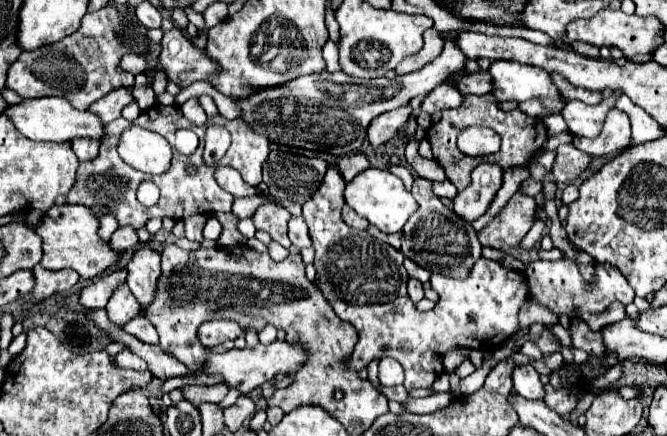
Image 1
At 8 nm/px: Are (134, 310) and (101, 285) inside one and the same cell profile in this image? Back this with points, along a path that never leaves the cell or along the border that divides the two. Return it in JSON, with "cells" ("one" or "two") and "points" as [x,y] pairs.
{"cells":"two","points":[[105,309],[108,300],[110,300],[110,298],[114,295],[115,289],[118,289],[122,284],[127,283]]}

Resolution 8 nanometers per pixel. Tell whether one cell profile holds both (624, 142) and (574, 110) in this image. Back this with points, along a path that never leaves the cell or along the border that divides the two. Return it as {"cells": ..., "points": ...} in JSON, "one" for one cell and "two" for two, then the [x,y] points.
{"cells":"two","points":[[573,137],[583,137],[584,140],[591,140],[595,137],[598,137],[600,135],[600,132],[602,131],[607,113],[612,108],[615,108]]}

